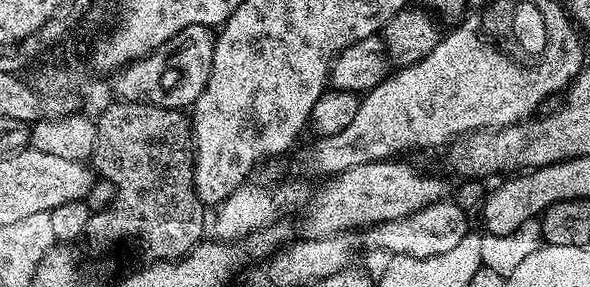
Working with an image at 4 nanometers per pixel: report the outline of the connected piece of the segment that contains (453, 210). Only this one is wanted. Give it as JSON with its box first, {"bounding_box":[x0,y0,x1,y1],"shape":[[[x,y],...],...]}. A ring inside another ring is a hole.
{"bounding_box":[363,200,470,257],"shape":[[[455,200],[435,201],[405,217],[367,226],[363,230],[364,245],[368,249],[385,249],[388,255],[426,257],[445,254],[470,232],[468,217],[465,210],[456,206]]]}

